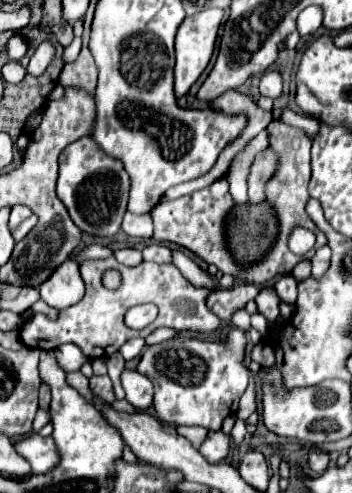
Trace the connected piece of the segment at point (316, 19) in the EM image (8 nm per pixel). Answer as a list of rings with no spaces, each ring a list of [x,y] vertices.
[[[308,6],[298,16],[298,32],[300,32],[300,36],[314,34],[320,26],[322,26],[322,10],[318,6]]]

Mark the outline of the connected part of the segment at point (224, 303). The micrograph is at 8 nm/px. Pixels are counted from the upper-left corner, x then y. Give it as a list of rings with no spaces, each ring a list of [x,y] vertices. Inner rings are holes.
[[[236,282],[230,290],[214,290],[208,296],[208,308],[212,312],[216,312],[216,316],[220,320],[224,320],[226,324],[230,324],[234,312],[242,310],[250,300],[256,298],[258,292],[260,292],[260,288],[254,286],[254,284]]]

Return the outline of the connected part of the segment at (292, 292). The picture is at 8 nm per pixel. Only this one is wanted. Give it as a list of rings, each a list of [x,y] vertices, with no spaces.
[[[290,274],[278,278],[276,284],[274,284],[276,294],[280,296],[280,300],[282,300],[282,302],[288,302],[288,304],[294,304],[294,302],[296,302],[296,296],[298,296],[296,286],[298,286],[298,282],[296,282]]]

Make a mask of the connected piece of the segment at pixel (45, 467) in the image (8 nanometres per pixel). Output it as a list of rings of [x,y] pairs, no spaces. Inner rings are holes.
[[[32,432],[30,436],[24,436],[22,440],[14,442],[14,446],[16,446],[16,452],[30,462],[32,472],[36,472],[36,474],[52,470],[58,462],[58,454],[56,454],[52,436],[44,438],[40,434]]]

